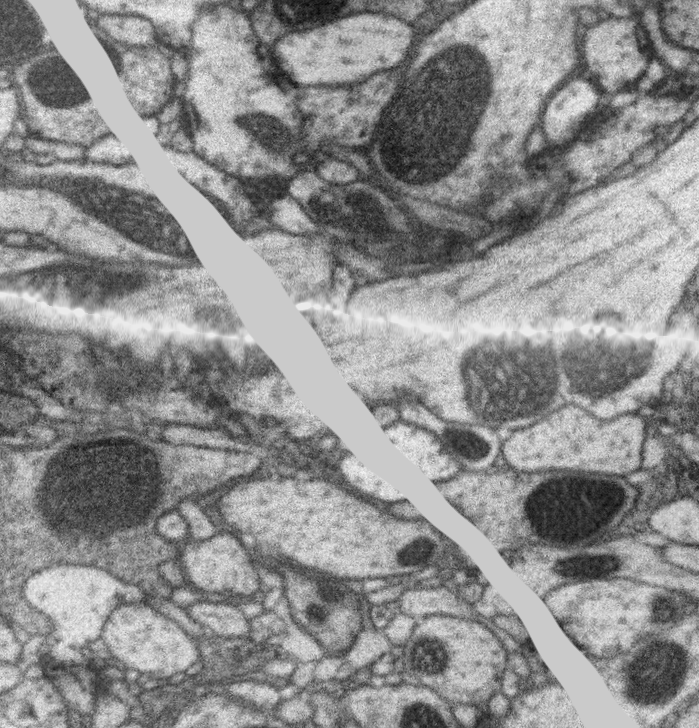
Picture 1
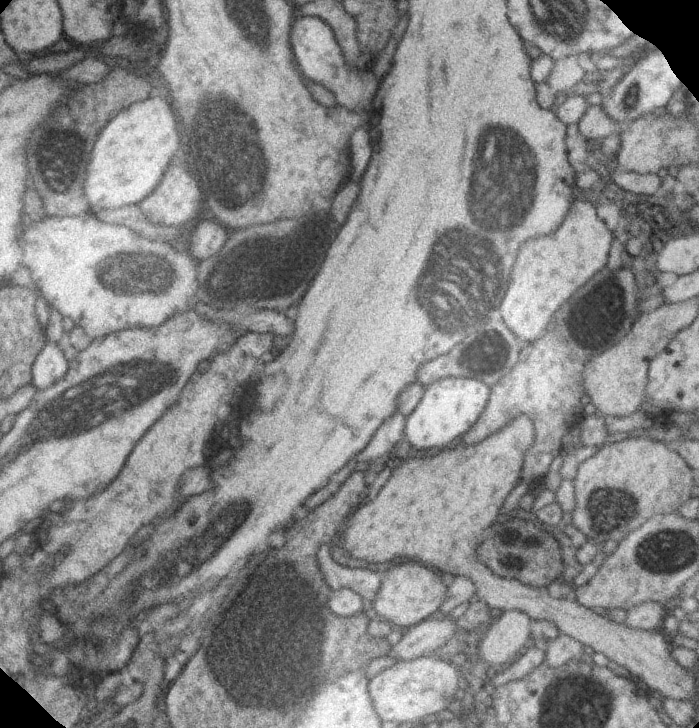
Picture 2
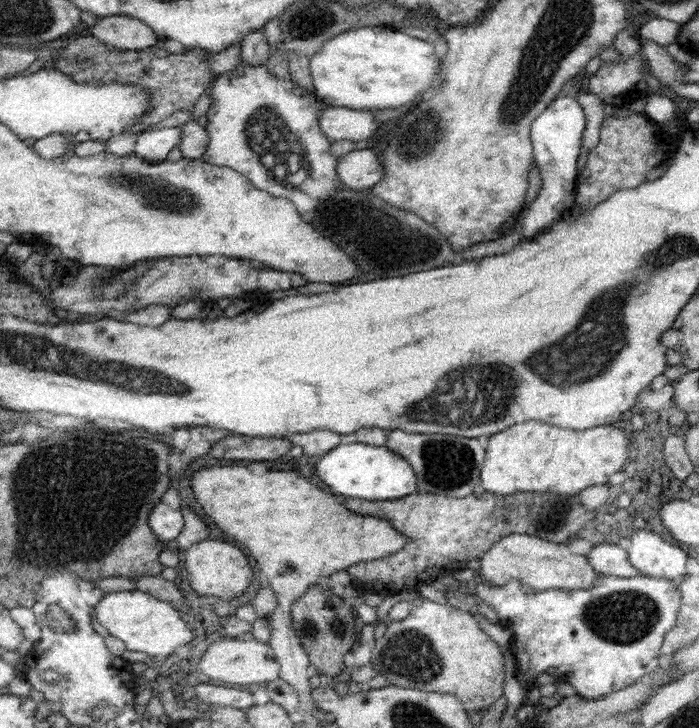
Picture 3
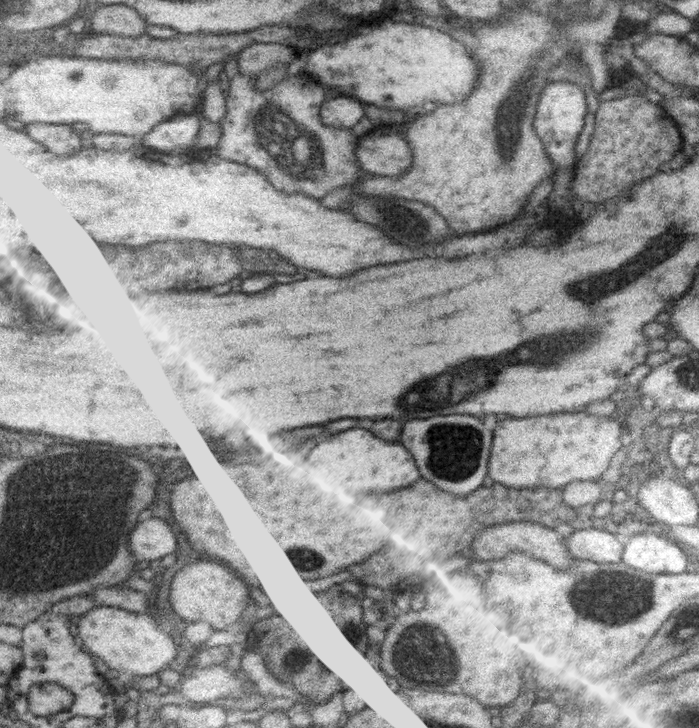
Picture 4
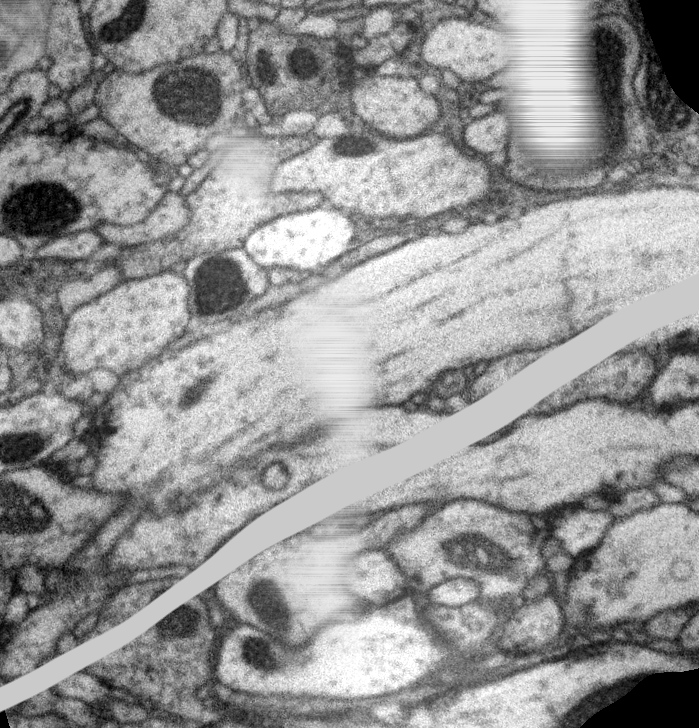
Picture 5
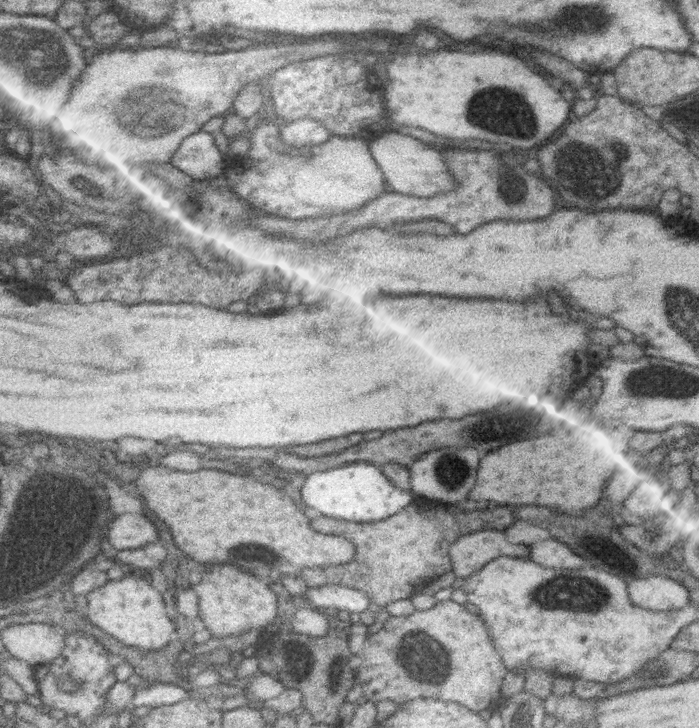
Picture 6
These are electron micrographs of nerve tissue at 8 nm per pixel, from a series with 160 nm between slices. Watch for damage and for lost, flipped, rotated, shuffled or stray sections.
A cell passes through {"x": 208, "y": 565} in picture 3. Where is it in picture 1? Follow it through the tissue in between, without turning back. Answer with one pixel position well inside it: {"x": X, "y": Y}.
{"x": 221, "y": 565}

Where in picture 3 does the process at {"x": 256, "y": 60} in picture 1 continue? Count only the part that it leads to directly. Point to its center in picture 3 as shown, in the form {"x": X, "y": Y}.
{"x": 270, "y": 129}

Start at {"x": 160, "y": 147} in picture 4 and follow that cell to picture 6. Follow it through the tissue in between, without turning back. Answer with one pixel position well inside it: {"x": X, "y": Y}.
{"x": 200, "y": 157}

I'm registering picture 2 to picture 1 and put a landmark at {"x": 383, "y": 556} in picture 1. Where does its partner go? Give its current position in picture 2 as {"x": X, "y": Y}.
{"x": 508, "y": 464}

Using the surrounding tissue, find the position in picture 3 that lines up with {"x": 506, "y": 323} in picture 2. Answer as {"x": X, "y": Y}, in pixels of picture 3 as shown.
{"x": 485, "y": 453}

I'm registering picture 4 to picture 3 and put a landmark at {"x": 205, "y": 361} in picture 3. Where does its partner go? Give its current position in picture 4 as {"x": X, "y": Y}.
{"x": 210, "y": 348}

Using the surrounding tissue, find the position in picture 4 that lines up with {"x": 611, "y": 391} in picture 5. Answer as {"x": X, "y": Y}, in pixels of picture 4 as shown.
{"x": 125, "y": 252}

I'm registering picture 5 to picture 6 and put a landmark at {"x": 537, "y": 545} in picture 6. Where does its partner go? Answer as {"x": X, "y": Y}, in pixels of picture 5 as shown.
{"x": 115, "y": 244}

